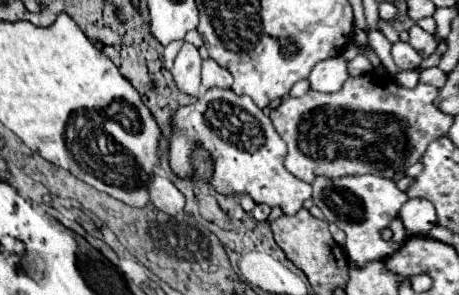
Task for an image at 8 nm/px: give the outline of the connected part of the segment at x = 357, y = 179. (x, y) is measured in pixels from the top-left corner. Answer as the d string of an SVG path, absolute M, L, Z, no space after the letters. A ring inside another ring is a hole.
M364 174L364 176L342 176L342 178L326 178L318 176L312 182L314 188L314 204L324 212L326 222L336 224L346 232L346 252L354 266L364 266L370 260L380 260L398 252L404 242L382 240L382 230L390 226L390 222L398 216L402 204L408 200L408 194L402 192L394 180Z

